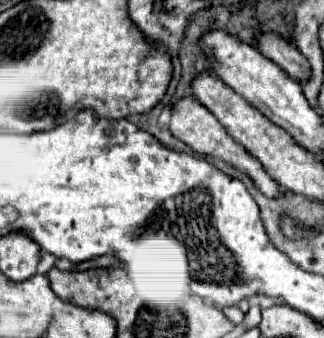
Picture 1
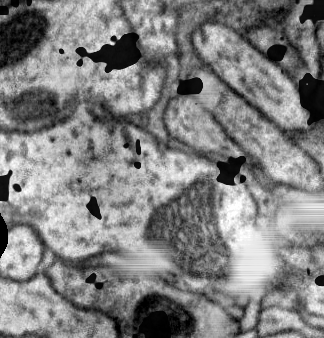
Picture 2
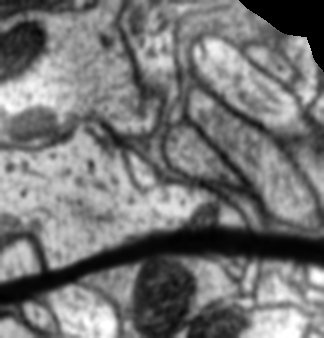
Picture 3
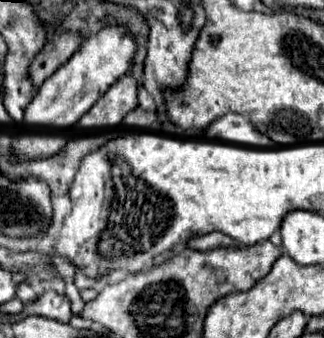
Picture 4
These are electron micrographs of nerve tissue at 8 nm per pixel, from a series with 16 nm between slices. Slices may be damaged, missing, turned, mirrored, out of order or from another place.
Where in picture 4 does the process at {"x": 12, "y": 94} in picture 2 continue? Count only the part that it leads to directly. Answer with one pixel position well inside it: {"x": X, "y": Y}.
{"x": 283, "y": 74}

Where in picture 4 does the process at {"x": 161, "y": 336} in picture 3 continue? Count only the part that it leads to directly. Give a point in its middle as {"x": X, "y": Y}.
{"x": 164, "y": 311}

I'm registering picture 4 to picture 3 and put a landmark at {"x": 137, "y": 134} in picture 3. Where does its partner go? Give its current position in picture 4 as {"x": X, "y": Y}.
{"x": 185, "y": 125}

